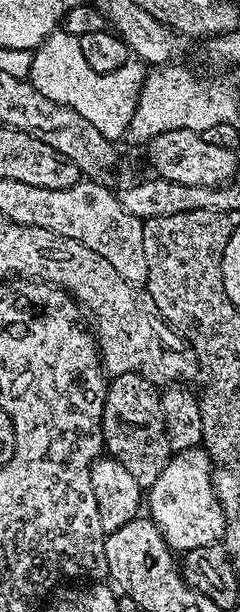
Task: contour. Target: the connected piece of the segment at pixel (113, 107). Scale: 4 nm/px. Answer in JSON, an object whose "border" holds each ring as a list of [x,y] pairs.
{"border":[[[58,30],[34,51],[33,66],[31,66],[28,79],[37,91],[42,92],[43,96],[79,113],[79,116],[83,116],[85,120],[95,125],[103,136],[115,142],[124,137],[125,130],[130,126],[131,117],[134,115],[135,105],[138,103],[148,71],[146,63],[140,58],[131,56],[126,64],[116,69],[115,72],[97,73],[83,57],[80,37]]]}

